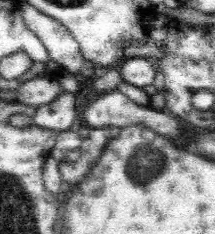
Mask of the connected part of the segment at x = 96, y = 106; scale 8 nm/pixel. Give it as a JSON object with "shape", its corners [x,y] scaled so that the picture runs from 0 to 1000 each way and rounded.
{"shape":[[[544,380],[447,410],[400,462],[391,500],[428,543],[447,551],[516,543],[526,568],[595,530],[670,530],[716,568],[781,594],[847,577],[847,551],[809,504],[772,496],[744,470],[698,462],[693,449],[633,449]]]}

